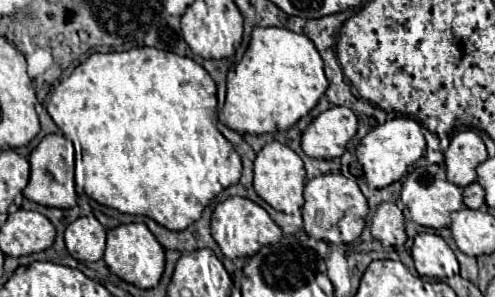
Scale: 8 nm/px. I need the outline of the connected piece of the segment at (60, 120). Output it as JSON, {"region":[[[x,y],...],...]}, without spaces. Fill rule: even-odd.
{"region":[[[137,47],[131,51],[123,53],[93,53],[87,61],[77,65],[69,77],[65,77],[53,91],[51,101],[47,105],[49,115],[53,117],[55,125],[59,127],[63,136],[69,139],[75,149],[75,184],[77,188],[93,197],[97,203],[105,207],[113,207],[121,213],[129,215],[145,215],[155,219],[159,225],[173,229],[173,231],[183,231],[189,227],[193,221],[197,221],[207,207],[207,203],[227,189],[229,185],[235,185],[241,177],[241,157],[235,153],[233,145],[219,133],[217,124],[213,123],[213,115],[217,109],[217,87],[211,75],[193,59],[189,57],[179,57],[171,51],[155,49],[155,47]]]}

